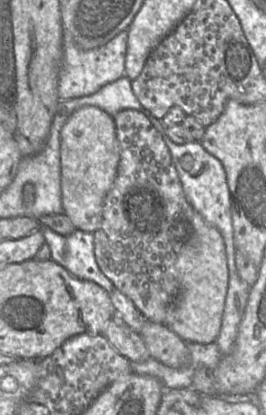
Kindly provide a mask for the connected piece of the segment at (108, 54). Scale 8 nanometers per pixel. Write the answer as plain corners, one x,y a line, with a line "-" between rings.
128,29
105,45
90,50
79,48
73,40
63,35
63,57
58,81
60,101
92,95
103,86
124,77
127,42

